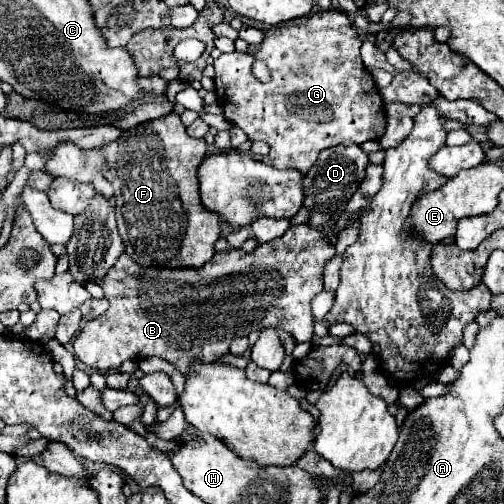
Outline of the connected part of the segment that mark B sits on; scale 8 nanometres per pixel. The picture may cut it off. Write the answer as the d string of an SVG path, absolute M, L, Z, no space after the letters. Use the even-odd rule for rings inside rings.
M308 225L290 227L280 239L274 239L272 243L258 245L252 253L244 253L242 249L226 249L226 251L218 253L212 261L208 261L208 263L206 263L204 267L200 267L200 269L142 269L142 267L138 267L126 253L122 253L120 259L106 271L106 275L100 277L100 279L96 279L96 283L102 285L104 297L110 301L110 307L108 307L108 311L106 311L104 315L100 315L98 319L88 321L88 323L82 327L80 335L78 335L78 337L74 339L74 343L72 343L72 345L74 345L74 353L76 353L76 357L78 357L84 365L88 365L88 367L92 367L92 369L98 369L98 371L116 369L116 367L120 367L126 359L142 359L142 357L152 357L152 355L154 355L154 357L160 357L160 359L172 363L180 373L186 375L186 373L190 373L190 367L192 367L194 363L212 363L212 361L216 361L218 357L226 355L226 353L228 353L228 347L230 347L230 341L232 341L234 337L248 337L248 333L260 330L266 326L276 325L278 329L284 329L284 331L292 333L298 343L310 341L310 339L312 339L312 333L314 333L314 315L312 315L312 311L310 311L310 301L314 299L316 293L320 293L320 291L324 289L324 285L322 285L324 263L326 263L328 259L332 259L334 253L336 253L334 245L330 245L330 243L324 239L324 235L322 235L320 231L310 229Z

